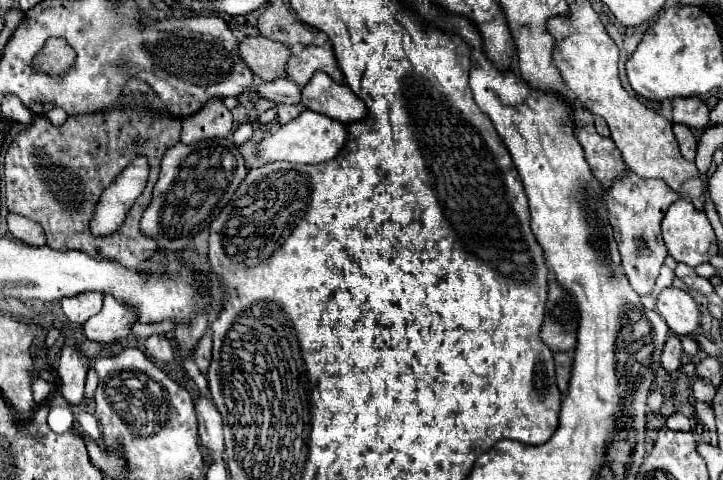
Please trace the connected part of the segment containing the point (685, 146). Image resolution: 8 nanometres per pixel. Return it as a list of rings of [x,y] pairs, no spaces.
[[[674,124],[674,136],[680,144],[680,152],[686,160],[694,160],[696,156],[696,138],[692,134],[692,130],[684,124]]]

